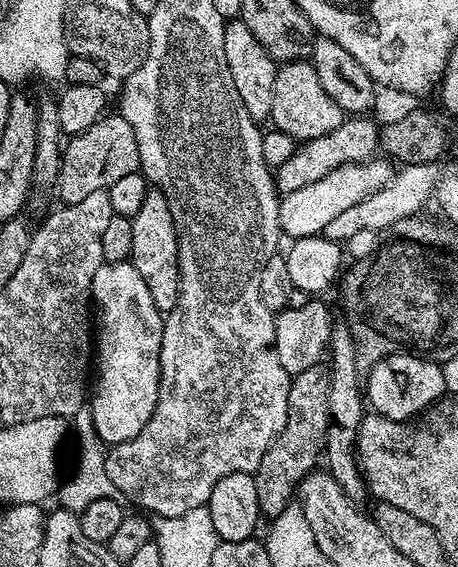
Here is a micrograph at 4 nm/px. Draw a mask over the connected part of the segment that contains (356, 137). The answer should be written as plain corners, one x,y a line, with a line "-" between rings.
348,116
344,123
334,132
326,136
318,136
314,140
297,145
294,156
281,166
275,167
274,177
276,189
281,195
298,192
298,188
306,188
306,184
314,184
314,180
322,180
334,168
345,166
351,162
366,162
377,153
380,144
380,131
377,123
371,122
368,116

